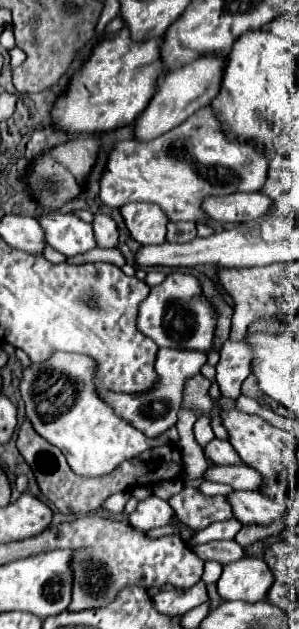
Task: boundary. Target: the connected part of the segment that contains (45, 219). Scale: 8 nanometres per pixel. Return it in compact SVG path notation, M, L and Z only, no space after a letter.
M54 210L38 214L36 220L44 230L46 242L64 256L76 256L96 248L92 226L74 214L62 214Z

